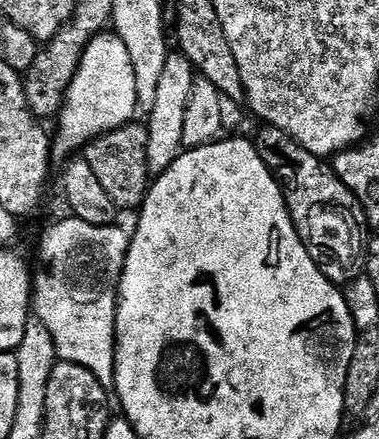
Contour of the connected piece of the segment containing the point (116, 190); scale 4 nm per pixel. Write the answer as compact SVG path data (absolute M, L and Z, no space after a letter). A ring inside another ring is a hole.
M138 124L121 125L119 129L97 137L84 150L84 160L88 167L92 167L96 179L119 211L141 210L152 184L152 174L148 167L148 128L145 124Z

